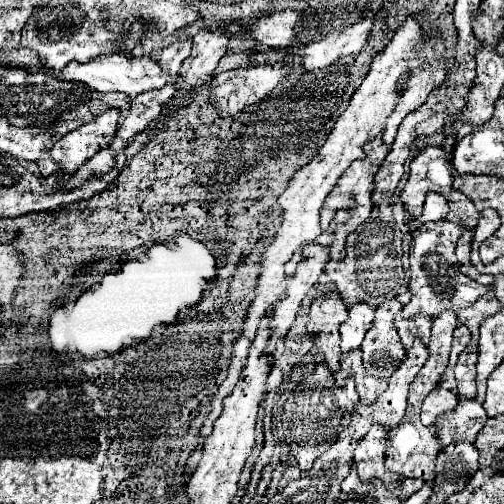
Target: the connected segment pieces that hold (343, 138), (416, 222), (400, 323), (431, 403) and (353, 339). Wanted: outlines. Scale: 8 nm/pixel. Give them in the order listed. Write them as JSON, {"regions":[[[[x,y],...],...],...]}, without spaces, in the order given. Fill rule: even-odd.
{"regions":[[[[409,17],[405,21],[405,25],[401,25],[393,33],[393,39],[385,47],[385,51],[381,51],[379,55],[373,57],[373,63],[371,63],[367,77],[363,79],[361,87],[353,93],[345,111],[335,119],[335,125],[333,125],[331,133],[327,135],[327,141],[323,143],[323,147],[317,151],[317,155],[307,165],[303,165],[295,173],[289,187],[279,197],[279,205],[285,211],[283,223],[281,223],[271,247],[267,247],[263,261],[259,263],[259,267],[261,267],[259,289],[255,291],[255,299],[251,303],[249,317],[243,323],[243,327],[245,327],[243,337],[239,341],[235,341],[235,355],[231,359],[231,369],[239,369],[245,363],[245,343],[251,343],[255,339],[259,323],[267,315],[267,311],[273,311],[273,315],[269,317],[269,325],[275,325],[275,331],[273,331],[273,337],[269,341],[267,351],[269,353],[273,351],[271,355],[279,355],[281,341],[289,333],[305,293],[317,283],[317,279],[323,273],[325,263],[329,259],[327,247],[315,245],[315,239],[321,233],[319,231],[319,209],[321,209],[325,197],[331,193],[331,189],[335,187],[335,183],[339,181],[343,171],[355,159],[363,159],[363,155],[365,155],[361,149],[363,143],[373,139],[377,133],[383,133],[385,143],[393,143],[395,135],[397,135],[397,127],[401,125],[401,121],[411,111],[419,109],[425,103],[427,95],[443,83],[445,73],[447,73],[447,67],[443,65],[443,53],[445,53],[443,39],[439,35],[437,37],[425,37],[417,19]],[[405,73],[411,75],[407,79],[407,91],[397,93],[395,83]],[[297,249],[303,249],[305,259],[297,265],[295,277],[287,277],[285,275],[285,263],[293,257],[293,253]]],[[[429,193],[427,195],[427,201],[425,201],[425,207],[423,207],[423,215],[419,219],[413,219],[409,225],[411,225],[411,231],[419,229],[423,223],[427,221],[439,221],[447,215],[447,201],[443,195],[439,193]]],[[[401,315],[395,319],[395,327],[399,331],[399,337],[405,345],[405,349],[409,351],[413,339],[421,339],[425,345],[429,343],[429,337],[431,337],[431,319],[427,317],[415,317],[415,319],[403,319]]],[[[435,387],[423,401],[421,409],[421,423],[423,425],[433,425],[435,419],[457,405],[457,395],[453,391],[447,391],[443,387]]],[[[357,303],[349,309],[349,319],[341,325],[341,355],[349,353],[361,345],[365,333],[371,327],[373,313],[375,313],[375,309],[365,303]]]]}

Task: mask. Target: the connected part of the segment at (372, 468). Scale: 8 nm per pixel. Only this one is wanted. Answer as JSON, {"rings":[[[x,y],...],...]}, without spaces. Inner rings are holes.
{"rings":[[[375,423],[371,431],[365,435],[365,439],[355,449],[355,467],[359,473],[359,479],[363,483],[371,483],[375,479],[383,481],[389,491],[393,491],[399,499],[407,499],[403,479],[391,471],[385,469],[385,441],[387,431]],[[385,437],[385,439],[383,439]]]}

